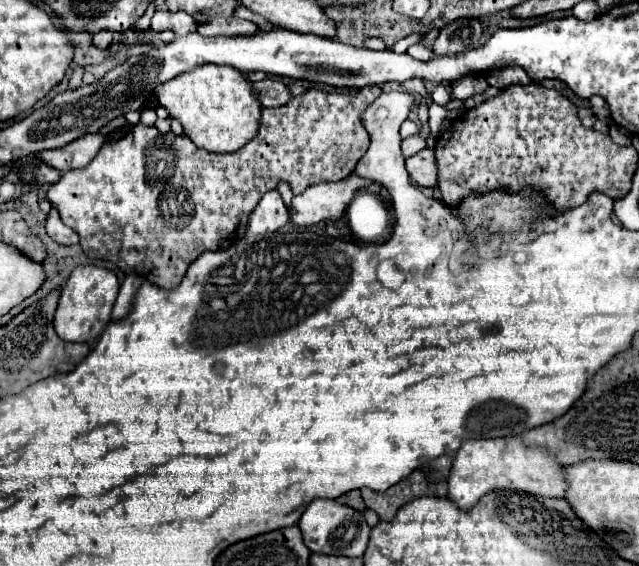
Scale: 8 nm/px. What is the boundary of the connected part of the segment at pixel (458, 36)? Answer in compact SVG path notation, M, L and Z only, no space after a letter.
M454 20L444 26L434 42L434 54L458 54L480 40L484 26L478 20Z

